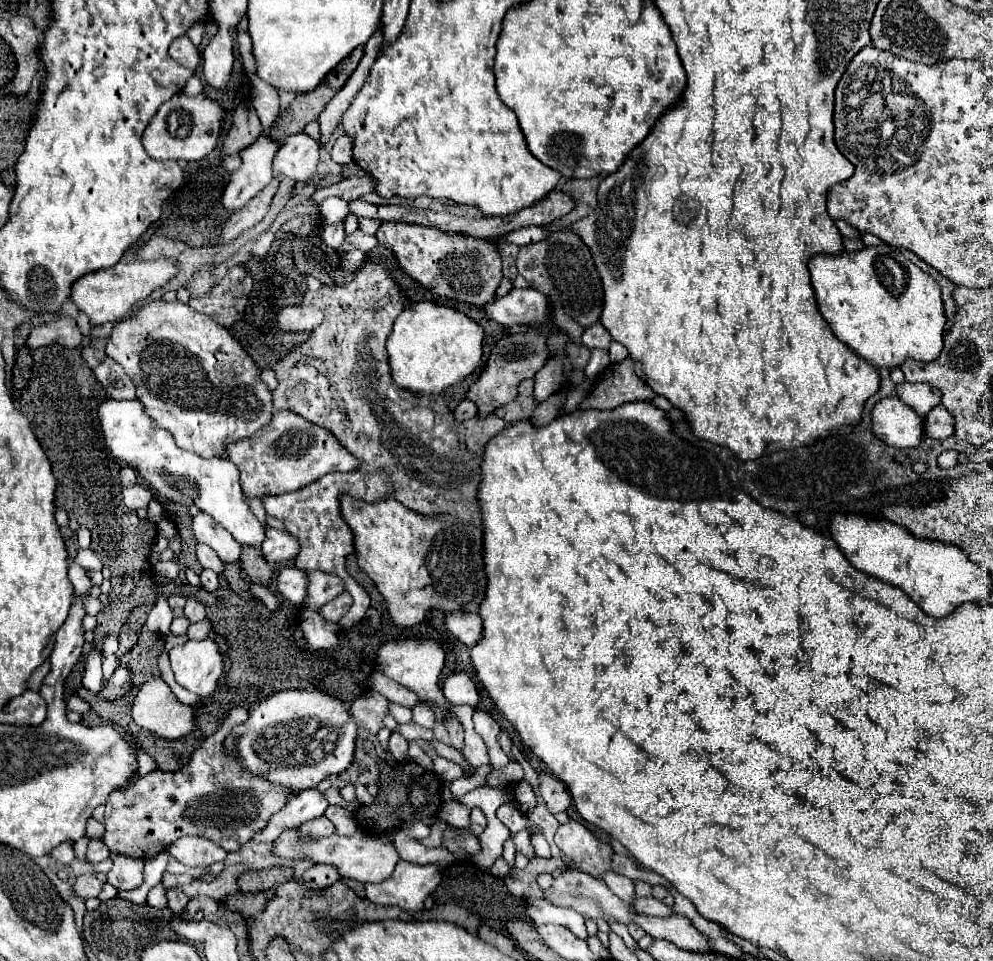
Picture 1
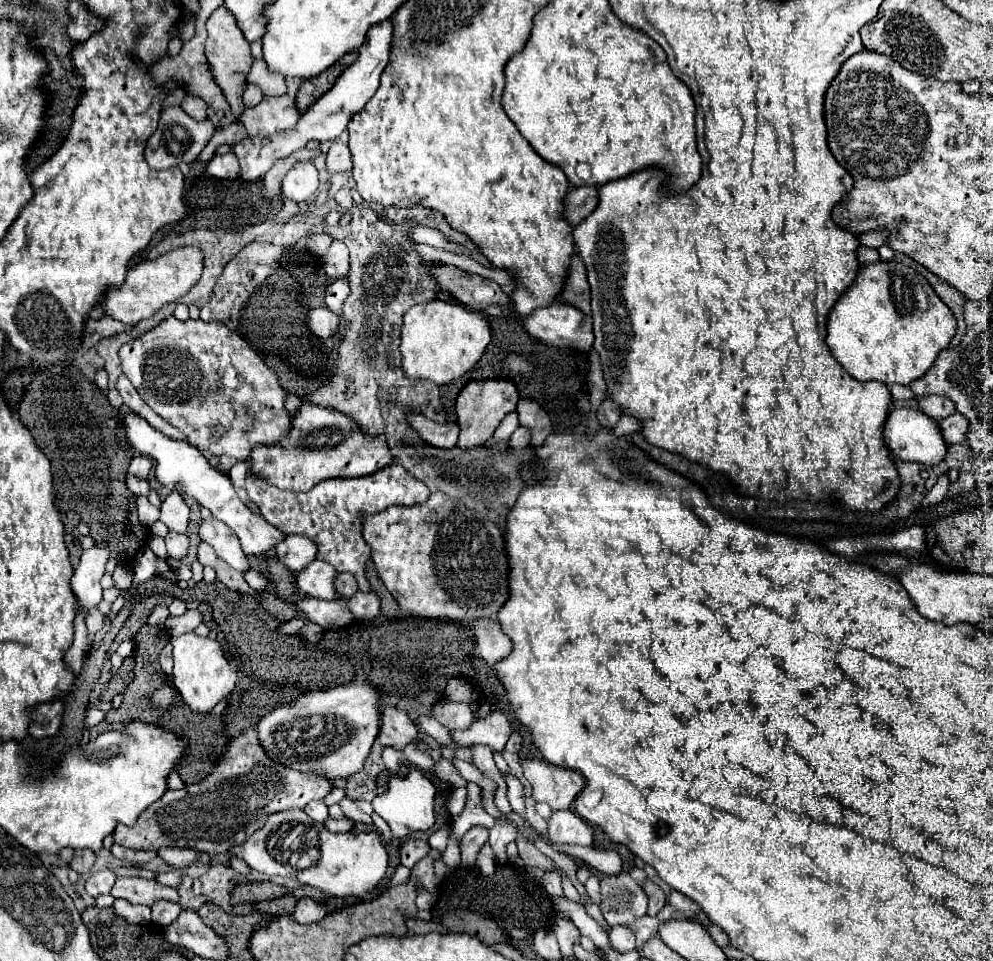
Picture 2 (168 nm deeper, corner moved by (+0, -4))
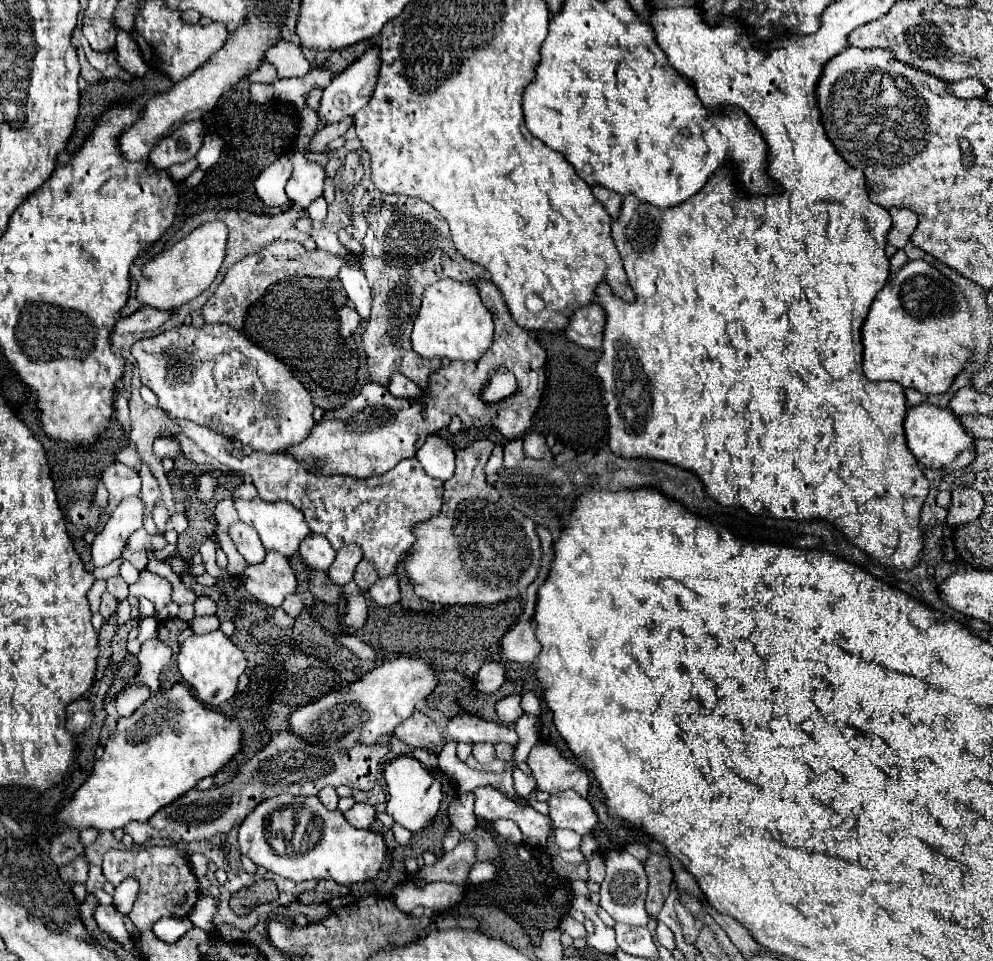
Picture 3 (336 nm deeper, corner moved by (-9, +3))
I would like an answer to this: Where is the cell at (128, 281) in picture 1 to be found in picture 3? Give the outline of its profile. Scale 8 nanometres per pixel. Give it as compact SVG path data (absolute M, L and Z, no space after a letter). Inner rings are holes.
M218 220L194 228L194 232L190 232L178 244L164 250L160 256L156 256L144 266L144 272L138 278L138 292L136 292L138 300L142 304L160 310L176 310L182 304L200 296L214 282L224 262L226 240L228 240L228 228Z

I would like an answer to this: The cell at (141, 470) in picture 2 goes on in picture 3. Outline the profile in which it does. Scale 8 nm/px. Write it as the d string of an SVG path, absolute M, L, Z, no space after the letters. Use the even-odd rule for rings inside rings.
M158 438L154 442L154 452L158 458L176 458L178 454L182 454L182 446L178 438Z

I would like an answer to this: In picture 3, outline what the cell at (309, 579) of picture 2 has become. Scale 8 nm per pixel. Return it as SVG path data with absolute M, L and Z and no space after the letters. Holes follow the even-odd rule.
M348 544L346 548L340 548L334 564L328 570L330 580L334 584L340 584L340 586L348 584L352 580L354 570L356 570L360 560L362 560L362 550L358 548L358 544Z

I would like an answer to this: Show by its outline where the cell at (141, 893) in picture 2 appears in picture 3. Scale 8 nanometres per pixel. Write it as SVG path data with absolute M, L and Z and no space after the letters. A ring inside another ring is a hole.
M126 878L126 880L122 880L118 886L116 886L116 890L114 890L114 908L118 910L118 912L122 912L122 914L128 914L130 912L130 908L132 908L132 904L134 904L134 900L136 900L136 896L138 896L138 882L134 880L134 878Z

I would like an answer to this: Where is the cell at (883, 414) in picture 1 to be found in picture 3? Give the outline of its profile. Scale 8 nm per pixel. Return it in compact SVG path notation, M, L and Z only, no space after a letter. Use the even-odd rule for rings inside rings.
M928 402L912 406L904 420L904 430L906 430L908 448L916 456L918 464L926 470L928 468L948 470L948 472L960 470L960 468L966 468L976 458L974 438L966 432L962 422L948 408L938 408Z

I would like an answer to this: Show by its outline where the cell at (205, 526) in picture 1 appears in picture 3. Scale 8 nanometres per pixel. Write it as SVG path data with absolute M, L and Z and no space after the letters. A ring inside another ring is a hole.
M238 522L238 524L230 526L230 536L232 536L238 552L244 556L244 560L248 564L258 564L264 560L266 550L262 548L262 542L260 542L258 534L254 532L254 528L250 528L244 522Z

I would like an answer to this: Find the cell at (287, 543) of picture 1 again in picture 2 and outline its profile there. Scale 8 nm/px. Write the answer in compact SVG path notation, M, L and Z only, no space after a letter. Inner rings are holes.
M287 535L275 549L277 559L291 571L305 569L317 553L317 547L311 539L301 535Z

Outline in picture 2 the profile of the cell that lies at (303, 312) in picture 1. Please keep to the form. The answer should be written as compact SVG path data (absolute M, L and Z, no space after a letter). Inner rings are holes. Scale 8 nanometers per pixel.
M321 307L321 309L313 309L309 313L309 319L307 319L307 327L319 335L319 337L331 337L335 335L337 327L339 327L339 315L335 315L333 311L329 311L327 307Z

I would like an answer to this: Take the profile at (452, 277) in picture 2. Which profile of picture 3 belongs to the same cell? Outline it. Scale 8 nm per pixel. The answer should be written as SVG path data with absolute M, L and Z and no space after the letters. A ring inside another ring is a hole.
M478 280L476 286L480 290L484 306L492 312L496 324L496 340L478 362L460 362L460 370L446 368L446 374L432 374L428 388L416 400L396 398L382 384L366 384L362 392L346 406L324 412L322 422L314 426L312 434L302 444L290 448L288 454L292 454L296 460L302 460L304 464L322 462L322 472L326 474L332 472L370 478L386 474L404 458L414 458L418 452L418 440L422 448L428 436L448 428L452 416L458 416L462 420L464 430L492 426L508 440L522 438L532 426L544 392L546 350L524 328L516 326L498 288L492 282ZM500 366L504 366L518 378L518 392L498 404L484 404L480 394L486 386L488 372Z

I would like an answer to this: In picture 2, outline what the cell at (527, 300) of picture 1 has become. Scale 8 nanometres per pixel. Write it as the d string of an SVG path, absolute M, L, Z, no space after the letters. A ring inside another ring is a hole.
M559 301L521 317L521 325L529 335L547 345L569 347L583 353L587 353L593 345L591 317Z

